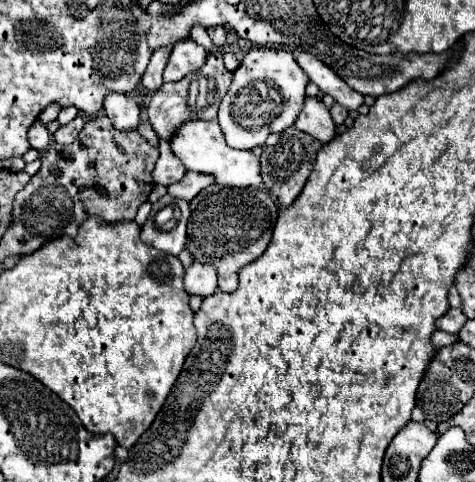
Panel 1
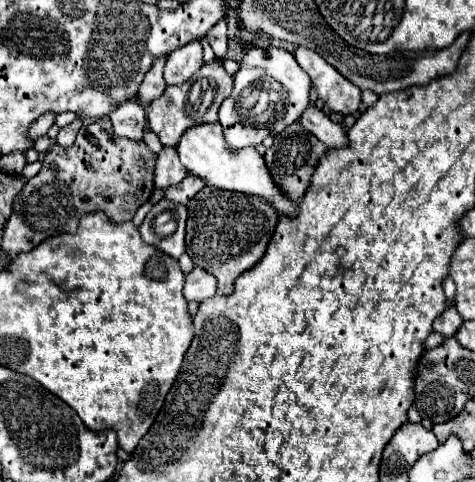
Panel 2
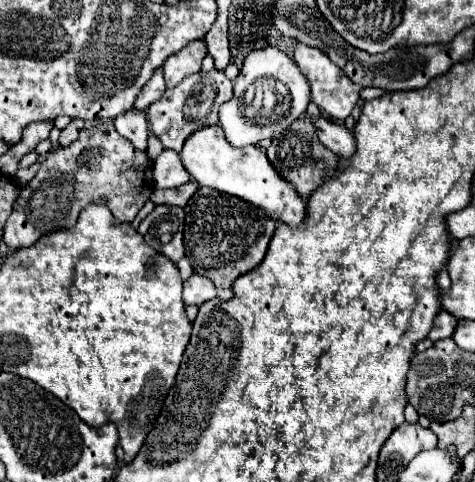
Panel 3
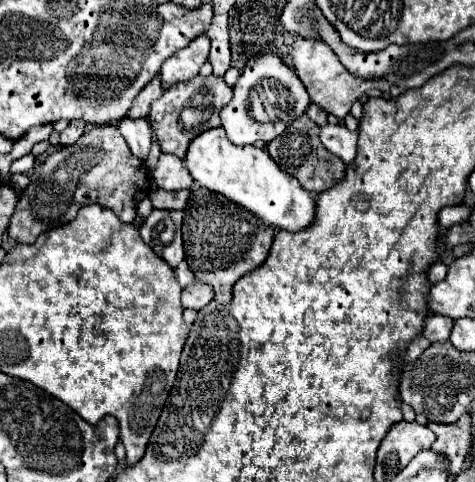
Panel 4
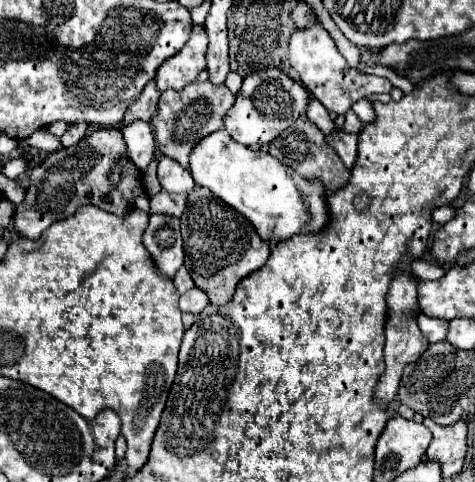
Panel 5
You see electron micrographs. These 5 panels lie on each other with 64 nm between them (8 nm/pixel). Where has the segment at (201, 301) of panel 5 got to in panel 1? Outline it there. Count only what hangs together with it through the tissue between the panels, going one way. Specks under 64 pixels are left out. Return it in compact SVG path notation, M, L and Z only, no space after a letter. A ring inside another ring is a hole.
M194 262L190 268L186 268L184 288L186 288L186 292L190 296L202 296L202 298L212 296L216 292L216 288L218 288L214 266Z

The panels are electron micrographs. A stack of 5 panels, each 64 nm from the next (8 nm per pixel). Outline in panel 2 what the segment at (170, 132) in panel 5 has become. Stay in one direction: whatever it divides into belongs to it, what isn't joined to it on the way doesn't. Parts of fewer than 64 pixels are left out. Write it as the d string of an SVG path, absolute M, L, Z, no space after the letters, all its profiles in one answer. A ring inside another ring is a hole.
M218 60L204 64L198 72L194 72L190 76L188 82L184 82L180 86L168 86L166 92L148 106L146 116L148 116L150 130L160 138L160 142L164 146L174 148L180 142L180 136L188 128L192 128L196 124L218 122L218 108L230 96L230 92L232 92L232 76L226 74L222 64Z

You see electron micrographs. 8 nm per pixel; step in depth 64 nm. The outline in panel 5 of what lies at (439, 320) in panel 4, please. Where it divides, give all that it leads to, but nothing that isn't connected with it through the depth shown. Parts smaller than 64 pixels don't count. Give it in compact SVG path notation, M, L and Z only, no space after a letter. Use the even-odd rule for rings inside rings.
M420 314L418 316L418 326L422 330L422 334L430 340L430 342L440 342L446 338L448 332L448 322L446 320L438 320L438 318L430 318Z

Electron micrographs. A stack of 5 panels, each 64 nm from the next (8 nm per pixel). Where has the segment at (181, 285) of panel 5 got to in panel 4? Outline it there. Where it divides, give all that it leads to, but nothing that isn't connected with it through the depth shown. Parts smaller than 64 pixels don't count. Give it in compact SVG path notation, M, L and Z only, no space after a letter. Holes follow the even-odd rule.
M180 262L176 268L176 280L182 284L182 288L186 288L186 284L192 284L196 278L192 276L192 272L188 270L186 262Z

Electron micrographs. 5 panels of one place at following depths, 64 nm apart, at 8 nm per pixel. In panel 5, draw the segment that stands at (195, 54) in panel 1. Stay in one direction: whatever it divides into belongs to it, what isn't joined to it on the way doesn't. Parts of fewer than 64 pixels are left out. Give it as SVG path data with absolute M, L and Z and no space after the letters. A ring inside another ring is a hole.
M194 24L188 44L158 68L156 88L160 92L168 88L180 90L190 82L194 82L198 74L206 68L206 48L208 48L206 30Z

